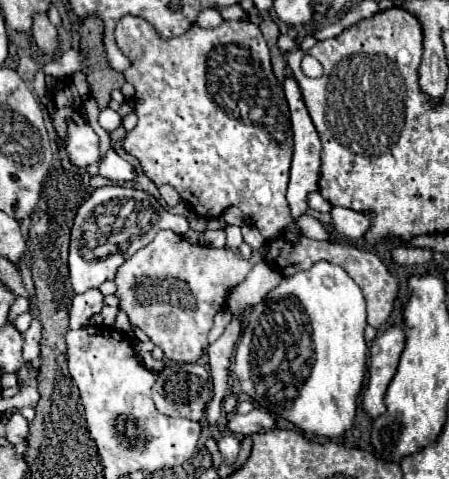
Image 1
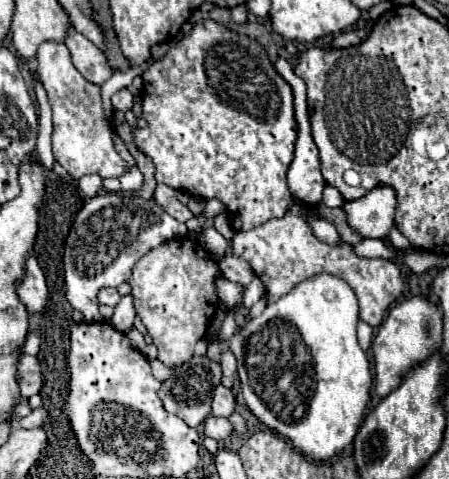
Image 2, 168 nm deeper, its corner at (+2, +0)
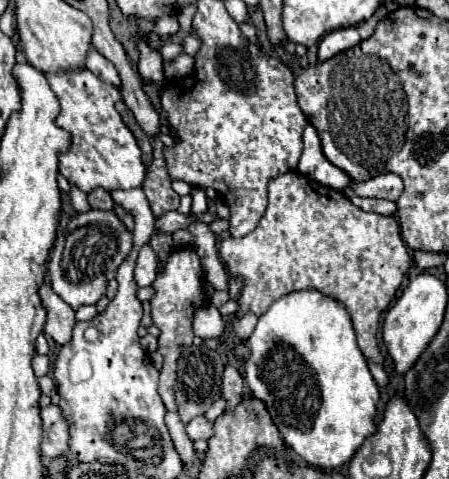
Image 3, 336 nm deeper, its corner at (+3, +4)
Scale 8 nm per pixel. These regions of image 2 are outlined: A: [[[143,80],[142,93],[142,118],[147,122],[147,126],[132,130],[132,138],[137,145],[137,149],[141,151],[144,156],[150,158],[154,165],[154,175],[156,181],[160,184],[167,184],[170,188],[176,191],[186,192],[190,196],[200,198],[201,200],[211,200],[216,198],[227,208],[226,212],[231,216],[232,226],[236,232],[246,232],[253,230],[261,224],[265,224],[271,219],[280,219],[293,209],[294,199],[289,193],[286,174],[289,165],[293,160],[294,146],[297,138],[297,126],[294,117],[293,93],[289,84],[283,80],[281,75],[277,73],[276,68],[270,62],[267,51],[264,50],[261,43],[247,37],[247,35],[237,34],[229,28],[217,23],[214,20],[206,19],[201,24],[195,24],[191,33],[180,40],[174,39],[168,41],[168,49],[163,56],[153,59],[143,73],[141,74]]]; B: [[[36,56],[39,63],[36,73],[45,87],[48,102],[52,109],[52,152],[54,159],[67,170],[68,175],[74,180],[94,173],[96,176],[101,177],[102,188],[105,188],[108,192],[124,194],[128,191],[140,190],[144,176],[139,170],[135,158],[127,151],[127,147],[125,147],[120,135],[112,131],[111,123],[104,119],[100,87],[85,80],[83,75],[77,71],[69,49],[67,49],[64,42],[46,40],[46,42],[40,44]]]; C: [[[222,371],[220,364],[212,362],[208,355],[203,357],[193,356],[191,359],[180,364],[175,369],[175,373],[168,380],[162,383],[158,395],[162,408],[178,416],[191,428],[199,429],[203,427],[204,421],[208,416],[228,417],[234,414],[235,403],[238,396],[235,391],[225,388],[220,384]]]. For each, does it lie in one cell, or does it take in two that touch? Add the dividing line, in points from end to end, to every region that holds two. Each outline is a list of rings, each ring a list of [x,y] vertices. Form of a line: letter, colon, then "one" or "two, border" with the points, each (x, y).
A: one
B: two, border (112, 131), (110, 136), (113, 147), (121, 159), (124, 169), (118, 175), (102, 179)
C: two, border (219, 382), (212, 392), (212, 414)

